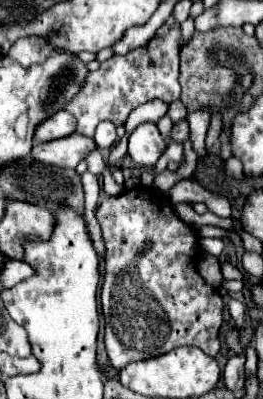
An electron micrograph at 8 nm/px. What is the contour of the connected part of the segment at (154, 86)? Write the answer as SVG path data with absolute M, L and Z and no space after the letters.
M169 17L163 27L157 31L157 39L151 39L147 45L129 51L127 55L115 55L109 61L103 61L99 71L93 71L87 77L87 85L81 89L79 97L67 105L67 111L77 119L77 133L93 135L99 121L113 121L115 125L125 123L127 115L149 99L163 99L167 103L179 99L179 25Z

